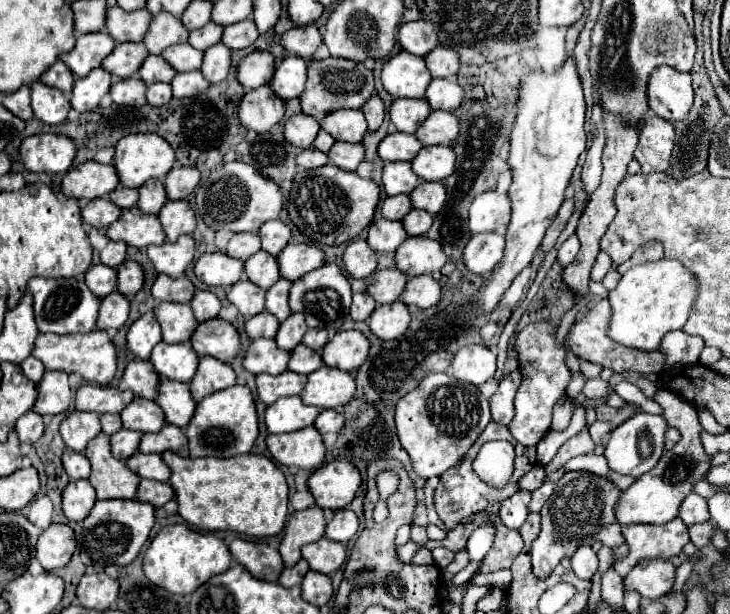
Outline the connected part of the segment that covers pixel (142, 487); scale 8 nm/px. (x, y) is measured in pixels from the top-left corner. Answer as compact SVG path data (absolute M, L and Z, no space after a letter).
M141 479L139 483L139 489L137 489L137 499L139 501L147 501L155 507L161 507L165 505L167 501L171 501L175 495L173 495L173 489L169 483L161 483L161 481L149 481L149 479Z

